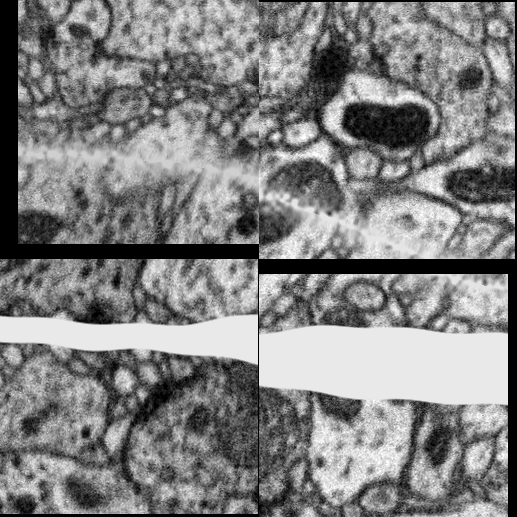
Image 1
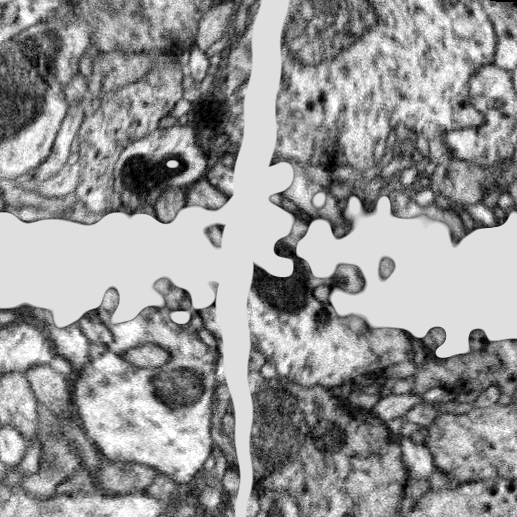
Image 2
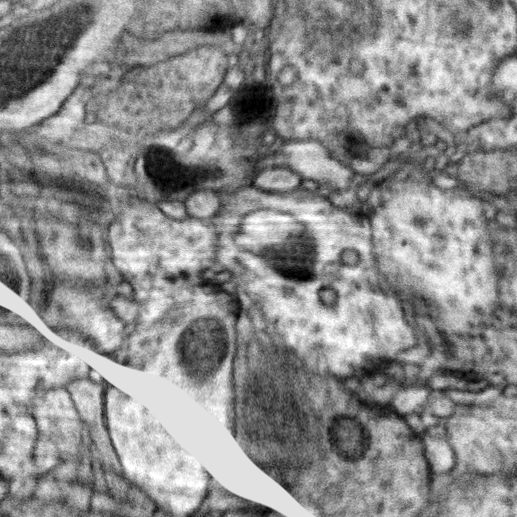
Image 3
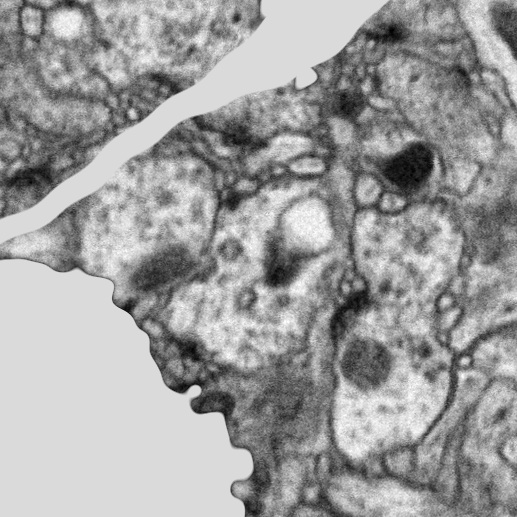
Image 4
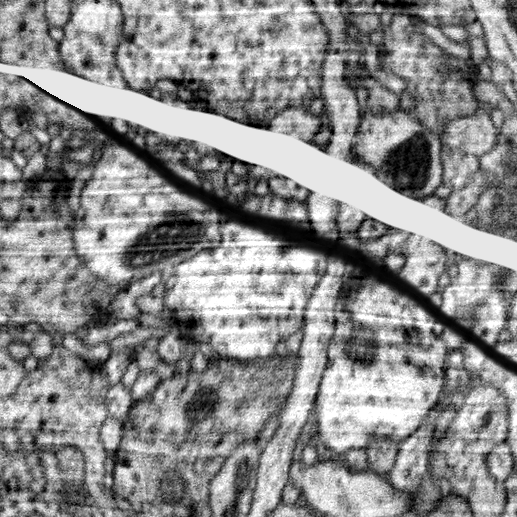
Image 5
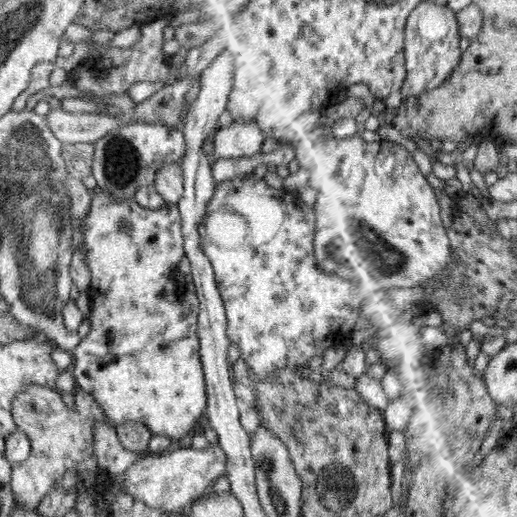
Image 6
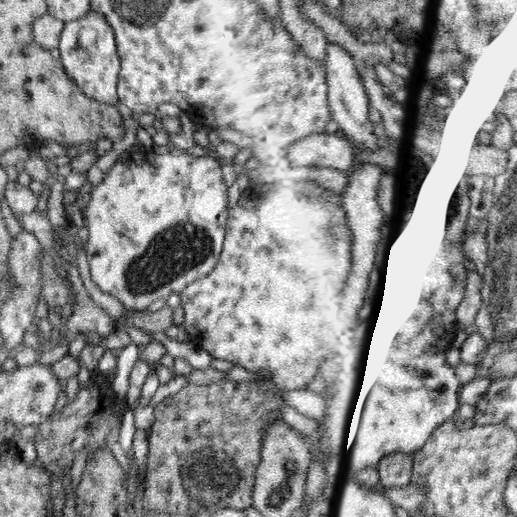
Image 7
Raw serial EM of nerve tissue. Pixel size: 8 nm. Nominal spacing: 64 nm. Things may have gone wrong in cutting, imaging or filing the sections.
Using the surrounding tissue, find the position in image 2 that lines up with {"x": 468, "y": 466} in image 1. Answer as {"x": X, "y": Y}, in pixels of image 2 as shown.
{"x": 19, "y": 449}

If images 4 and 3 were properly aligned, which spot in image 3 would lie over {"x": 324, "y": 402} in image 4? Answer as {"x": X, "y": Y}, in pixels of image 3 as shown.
{"x": 242, "y": 403}

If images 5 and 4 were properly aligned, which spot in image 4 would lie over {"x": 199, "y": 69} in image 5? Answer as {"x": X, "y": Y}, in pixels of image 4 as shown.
{"x": 177, "y": 65}

